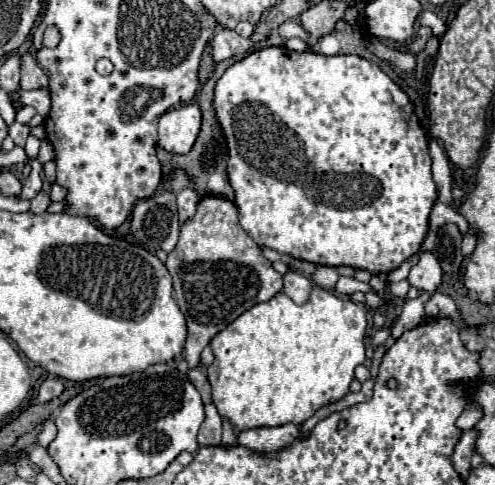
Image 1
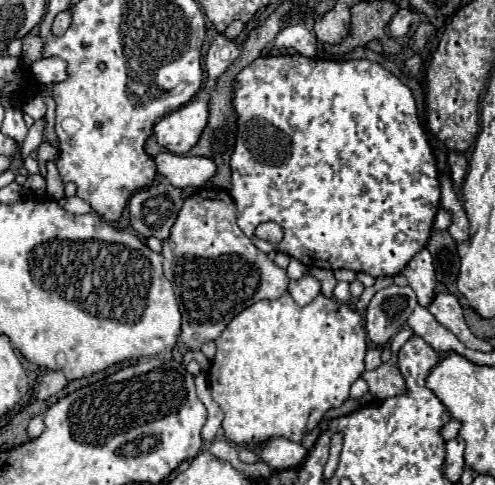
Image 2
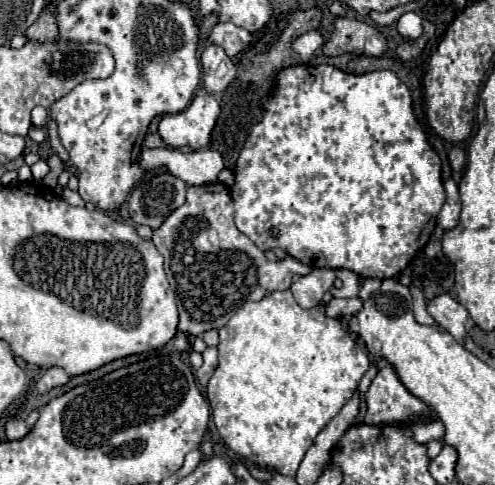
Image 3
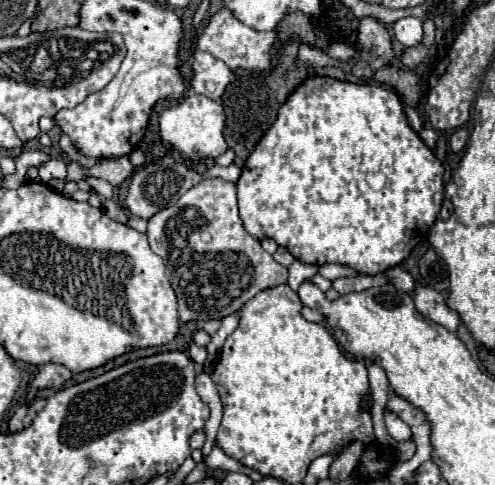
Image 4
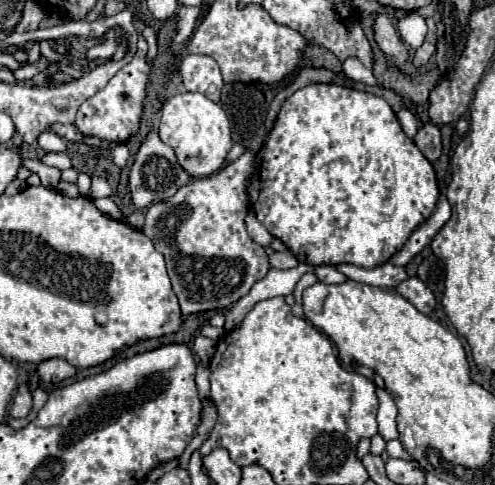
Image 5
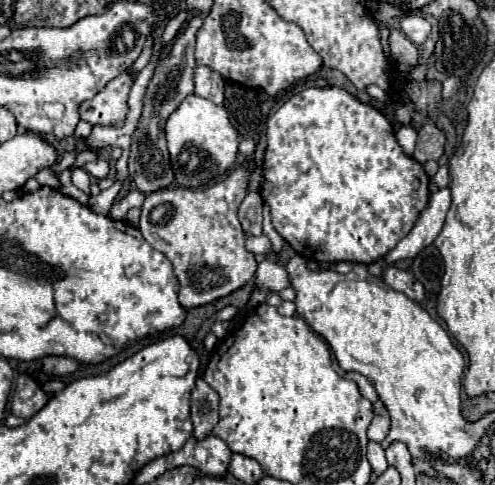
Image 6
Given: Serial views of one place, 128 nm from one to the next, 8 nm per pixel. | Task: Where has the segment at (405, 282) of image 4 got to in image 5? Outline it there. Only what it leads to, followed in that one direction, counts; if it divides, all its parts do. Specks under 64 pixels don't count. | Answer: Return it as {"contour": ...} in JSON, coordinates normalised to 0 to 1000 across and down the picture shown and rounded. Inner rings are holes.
{"contour":[[[780,540],[772,548],[760,548],[752,557],[739,557],[739,553],[727,553],[727,548],[711,548],[711,544],[683,544],[675,553],[683,561],[691,561],[699,573],[715,577],[715,581],[768,590],[768,594],[800,594],[808,581],[816,581],[824,573],[816,553],[796,548],[788,540]]]}

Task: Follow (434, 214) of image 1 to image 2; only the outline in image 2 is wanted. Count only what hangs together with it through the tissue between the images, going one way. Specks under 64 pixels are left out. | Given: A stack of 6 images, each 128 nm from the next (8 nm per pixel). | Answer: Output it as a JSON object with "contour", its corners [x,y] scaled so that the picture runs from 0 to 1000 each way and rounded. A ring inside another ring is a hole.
{"contour":[[[889,429],[889,433],[881,437],[881,449],[877,449],[875,458],[875,472],[901,474],[909,462],[913,462],[913,445],[909,445],[909,437],[905,437],[901,429]]]}

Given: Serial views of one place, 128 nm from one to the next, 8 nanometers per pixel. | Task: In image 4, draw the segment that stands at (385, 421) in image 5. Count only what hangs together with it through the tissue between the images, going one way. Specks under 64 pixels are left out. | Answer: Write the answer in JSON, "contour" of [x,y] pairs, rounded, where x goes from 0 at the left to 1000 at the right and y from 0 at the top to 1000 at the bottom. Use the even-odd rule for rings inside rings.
{"contour":[[[780,849],[776,858],[780,866],[780,882],[784,882],[784,895],[800,907],[800,911],[816,911],[816,907],[832,907],[832,887],[824,874],[816,874],[804,858],[796,858],[792,849]]]}

